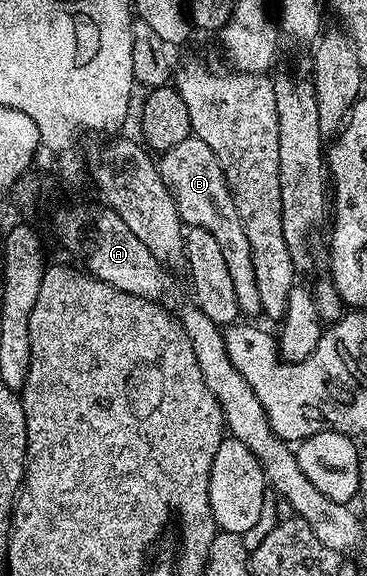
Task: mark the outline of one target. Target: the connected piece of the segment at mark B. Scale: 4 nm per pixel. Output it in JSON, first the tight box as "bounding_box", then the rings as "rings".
{"bounding_box":[158,134,260,318],"rings":[[[193,134],[178,142],[178,146],[174,146],[169,152],[163,153],[159,157],[158,167],[160,177],[170,190],[180,219],[185,225],[205,228],[210,230],[210,234],[214,234],[214,238],[218,238],[218,246],[222,246],[222,255],[226,257],[226,266],[230,269],[230,278],[234,281],[234,294],[238,298],[241,313],[248,318],[257,315],[260,312],[260,298],[250,254],[250,242],[246,240],[244,223],[236,212],[232,192],[228,189],[224,171],[214,150],[210,150],[206,142]]]}

